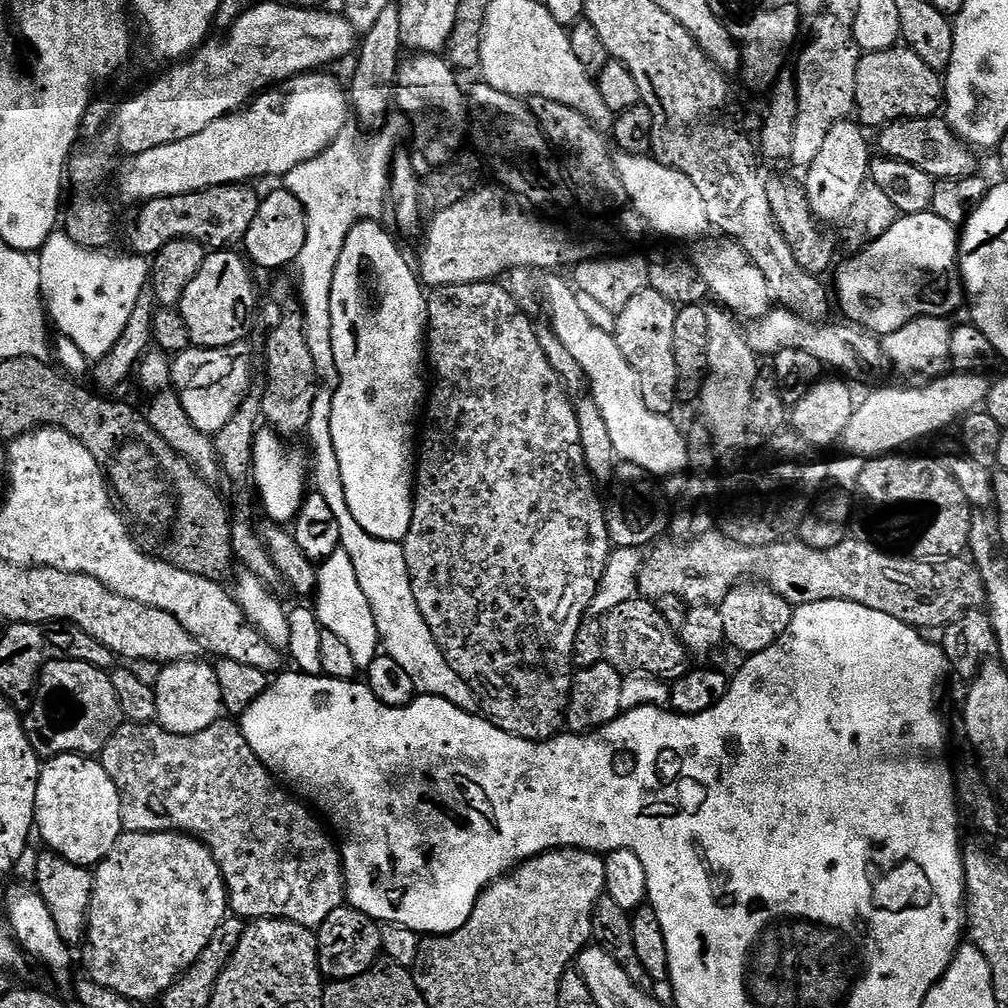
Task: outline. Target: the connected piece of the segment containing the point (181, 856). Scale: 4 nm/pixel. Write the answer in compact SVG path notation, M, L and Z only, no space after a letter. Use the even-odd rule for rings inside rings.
M124 832L114 842L110 854L101 860L94 868L94 879L92 881L92 897L88 907L88 934L86 943L83 945L84 964L88 967L87 979L98 982L100 986L106 986L106 990L114 990L114 994L122 994L122 998L135 1002L137 1005L144 1004L147 1000L159 1001L164 992L186 971L206 950L210 938L214 938L214 930L222 926L222 922L230 915L228 902L228 886L222 878L222 870L218 862L214 860L214 854L201 840L182 832Z

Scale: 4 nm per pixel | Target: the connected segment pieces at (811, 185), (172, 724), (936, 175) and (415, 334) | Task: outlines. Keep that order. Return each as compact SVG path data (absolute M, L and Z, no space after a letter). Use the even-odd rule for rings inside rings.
M849 118L834 126L822 146L818 158L803 173L802 187L810 202L810 210L817 220L843 222L848 219L850 206L858 199L858 194L870 180L873 149L868 149L865 129L855 119Z
M203 659L179 660L161 667L160 677L154 685L158 698L156 720L174 734L193 736L206 726L214 726L225 715L222 690L218 686L218 674L211 663L203 664Z
M939 115L913 120L895 120L879 129L878 136L879 151L883 155L898 162L910 162L910 166L918 166L918 170L930 174L935 181L977 175L977 153L949 126L947 119Z
M364 218L360 223L356 224L346 238L346 242L342 246L342 258L338 258L338 266L334 270L334 286L330 290L330 335L334 337L334 362L336 369L340 375L340 383L336 385L336 391L332 397L332 410L330 412L330 435L334 438L334 454L338 454L338 466L342 474L342 486L346 490L346 506L350 506L350 514L354 514L354 519L358 522L358 526L362 526L362 530L366 530L366 534L374 534L374 538L382 538L383 540L399 540L401 542L406 538L406 534L410 530L410 522L412 521L412 501L414 499L414 453L417 451L418 444L418 421L422 416L422 409L426 404L426 384L424 388L424 372L426 376L426 333L428 331L428 302L426 299L425 289L422 287L421 281L418 279L417 273L408 265L406 257L400 253L400 248L396 245L396 240L383 228L380 224L375 224L375 219Z

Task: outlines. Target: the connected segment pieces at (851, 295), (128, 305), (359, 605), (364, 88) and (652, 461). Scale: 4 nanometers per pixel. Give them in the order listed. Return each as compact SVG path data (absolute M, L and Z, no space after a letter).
M932 211L901 215L882 238L847 258L840 269L835 269L835 299L851 323L873 334L893 332L920 316L952 318L960 307L965 307L957 225L945 222Z
M62 230L52 232L38 253L42 283L40 293L51 323L94 362L117 344L135 303L151 279L149 261L135 254L127 255L116 257L110 252L82 247Z
M340 549L319 565L317 569L317 591L314 611L321 627L338 638L353 651L354 664L358 670L367 670L380 652L380 635L370 602L365 591L358 585L354 562L350 554Z
M394 2L379 15L378 22L363 33L358 44L358 55L355 57L357 60L356 69L352 72L352 88L350 84L350 106L355 119L357 116L365 124L365 129L379 127L385 121L384 114L388 107L393 107L396 79L402 63L400 52L402 53L402 18L399 3Z
M540 274L536 284L540 287L540 296L548 307L548 316L552 319L551 331L570 350L570 355L582 366L584 379L590 385L594 403L602 410L606 426L610 429L610 438L614 441L617 457L625 464L642 466L654 478L676 476L679 472L687 473L690 468L688 442L685 433L680 433L678 425L671 415L654 414L646 406L642 394L640 379L635 370L626 362L626 354L618 350L615 335L598 326L582 310L582 302L577 289L560 274Z

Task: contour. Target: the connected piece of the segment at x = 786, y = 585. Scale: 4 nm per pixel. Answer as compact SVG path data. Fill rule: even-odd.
M713 530L702 534L693 540L685 540L683 542L671 542L672 544L664 544L660 542L655 545L647 553L644 561L644 569L640 572L640 591L641 597L647 598L653 602L661 602L667 596L677 596L680 600L685 600L685 605L691 606L694 604L715 604L719 606L726 598L726 594L730 594L730 590L734 590L740 584L745 583L749 578L753 581L766 584L773 588L778 595L786 598L793 604L799 606L809 604L810 602L830 602L831 600L845 600L846 602L858 602L858 606L866 606L870 610L882 610L882 614L890 614L890 618L898 618L898 622L909 624L911 628L917 630L925 630L924 628L937 628L943 630L949 624L954 623L960 616L965 616L967 612L975 612L983 609L988 603L986 594L986 586L982 582L982 574L976 569L975 564L971 559L961 558L958 556L950 556L944 558L929 558L927 560L914 560L910 556L898 556L890 552L885 552L882 548L876 548L873 544L867 544L855 538L846 538L838 546L830 546L826 550L818 550L814 546L806 546L799 538L785 538L779 544L771 544L770 546L758 546L751 548L750 546L741 546L739 542L734 542L734 538L726 538L723 530Z

